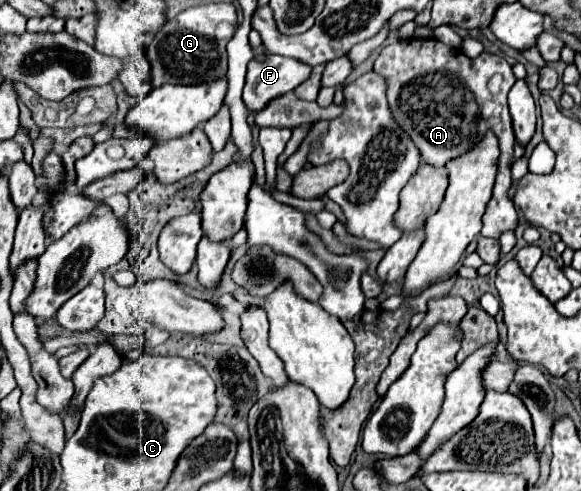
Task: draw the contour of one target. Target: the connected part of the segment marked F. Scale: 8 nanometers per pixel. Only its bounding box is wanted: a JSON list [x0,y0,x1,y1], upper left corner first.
[242,53,312,113]

